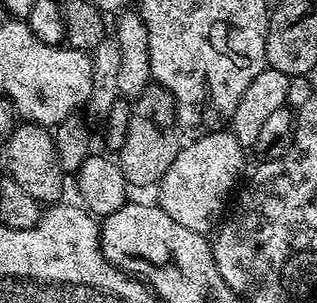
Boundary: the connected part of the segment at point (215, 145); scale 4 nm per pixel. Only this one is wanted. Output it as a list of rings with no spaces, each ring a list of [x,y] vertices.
[[[227,129],[192,138],[189,143],[189,146],[188,143],[181,145],[178,156],[174,156],[174,164],[170,164],[170,168],[166,168],[160,177],[158,204],[166,216],[170,216],[170,220],[182,224],[182,228],[190,228],[190,232],[200,228],[202,234],[202,220],[206,220],[206,212],[226,212],[230,202],[225,194],[214,194],[214,178],[228,178],[239,183],[244,170],[246,148],[238,144],[236,137]]]

